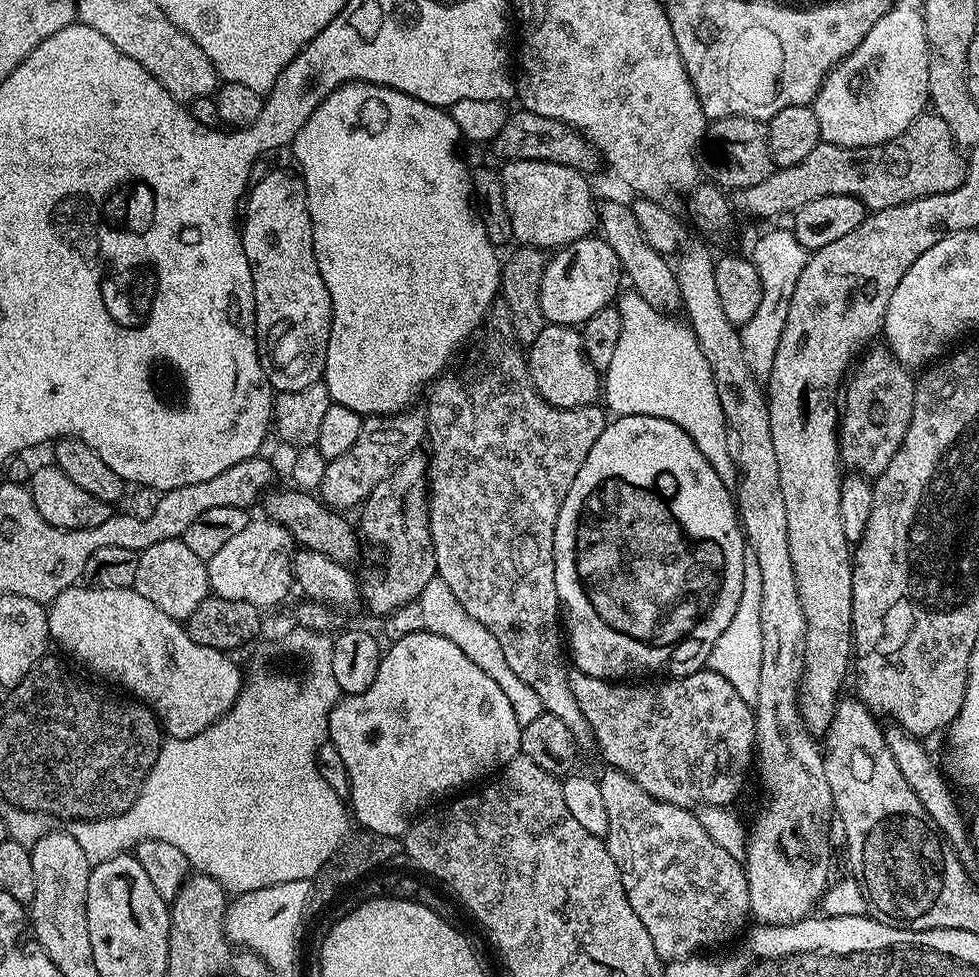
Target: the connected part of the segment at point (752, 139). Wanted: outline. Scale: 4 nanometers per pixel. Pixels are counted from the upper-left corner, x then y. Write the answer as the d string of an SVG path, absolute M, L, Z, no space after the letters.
M745 116L711 121L702 141L702 156L703 152L708 159L707 179L725 190L758 186L758 182L766 182L774 170L767 127L761 121Z

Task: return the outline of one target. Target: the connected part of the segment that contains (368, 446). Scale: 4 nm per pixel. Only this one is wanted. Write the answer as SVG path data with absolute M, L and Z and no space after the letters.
M405 410L393 412L390 416L369 416L364 420L362 430L354 446L342 454L342 458L327 461L325 477L318 489L319 499L333 510L359 509L364 500L400 465L403 460L417 451L426 440L426 416L423 411Z

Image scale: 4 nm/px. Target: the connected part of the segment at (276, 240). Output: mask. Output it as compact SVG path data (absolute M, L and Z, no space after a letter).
M295 171L268 172L258 180L251 185L242 212L242 239L254 282L256 352L276 392L302 390L302 386L315 384L324 375L332 303L314 258L303 178Z

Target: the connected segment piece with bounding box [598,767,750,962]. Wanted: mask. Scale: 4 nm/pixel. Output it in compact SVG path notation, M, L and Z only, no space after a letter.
M605 767L603 771L604 773L598 776L598 783L602 790L604 805L606 805L606 822L608 823L606 843L610 850L610 858L614 858L614 866L618 866L622 886L626 890L626 898L630 906L634 906L634 914L638 914L642 926L646 926L646 934L650 934L650 942L654 942L654 950L660 956L661 961L687 960L690 956L703 953L703 948L708 948L711 944L720 944L723 940L730 939L743 926L744 919L749 919L750 916L750 894L745 865L737 857L726 854L726 850L722 850L722 846L714 842L714 838L704 829L703 819L695 811L679 808L670 802L662 802L646 794L646 790L642 790L642 786L634 782L634 778L630 778L624 772L619 772L617 768Z

